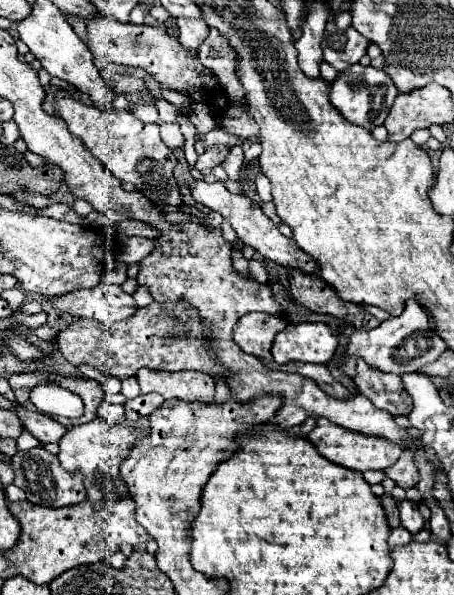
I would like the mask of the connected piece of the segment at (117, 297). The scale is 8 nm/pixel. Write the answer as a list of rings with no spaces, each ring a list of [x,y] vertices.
[[[99,284],[99,286],[91,288],[91,290],[77,290],[73,294],[49,298],[49,300],[51,300],[51,304],[57,310],[69,312],[69,314],[73,314],[77,318],[93,318],[93,320],[99,320],[99,322],[119,322],[119,320],[125,320],[131,314],[135,314],[135,310],[139,308],[137,302],[133,300],[133,296],[123,292],[121,286],[109,286],[109,284]]]

